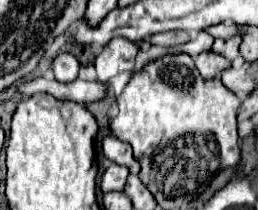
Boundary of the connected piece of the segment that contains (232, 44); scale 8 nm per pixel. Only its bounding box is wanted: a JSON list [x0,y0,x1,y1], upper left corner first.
[213,32,241,60]

